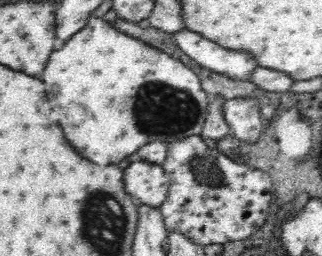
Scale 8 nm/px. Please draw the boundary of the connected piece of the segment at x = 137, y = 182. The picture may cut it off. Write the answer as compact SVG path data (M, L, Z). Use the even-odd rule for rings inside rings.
M134 161L125 169L126 190L136 200L160 206L170 191L170 176L165 167L153 161Z

